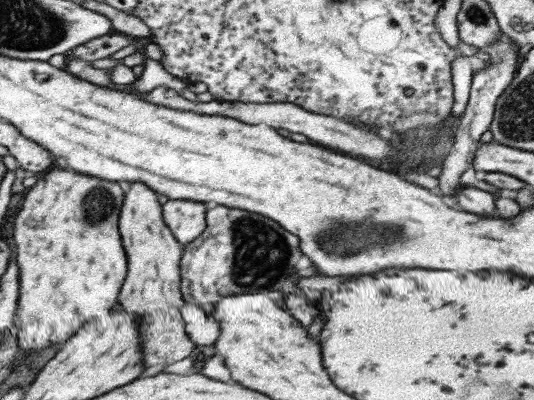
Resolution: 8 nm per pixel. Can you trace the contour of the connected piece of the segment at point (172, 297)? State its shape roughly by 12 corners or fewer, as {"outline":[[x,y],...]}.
{"outline":[[131,182],[119,208],[143,366],[193,350],[180,306],[182,248],[153,190]]}

